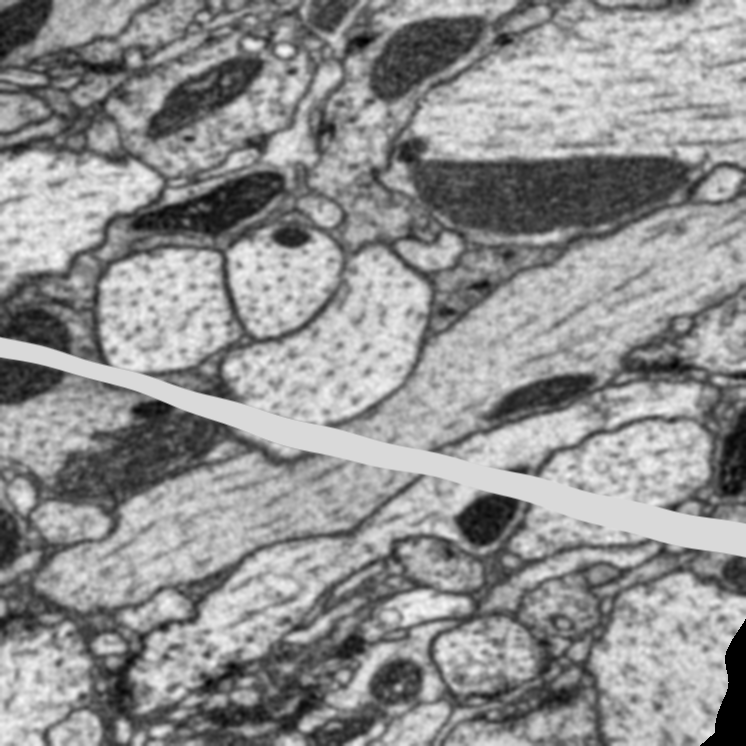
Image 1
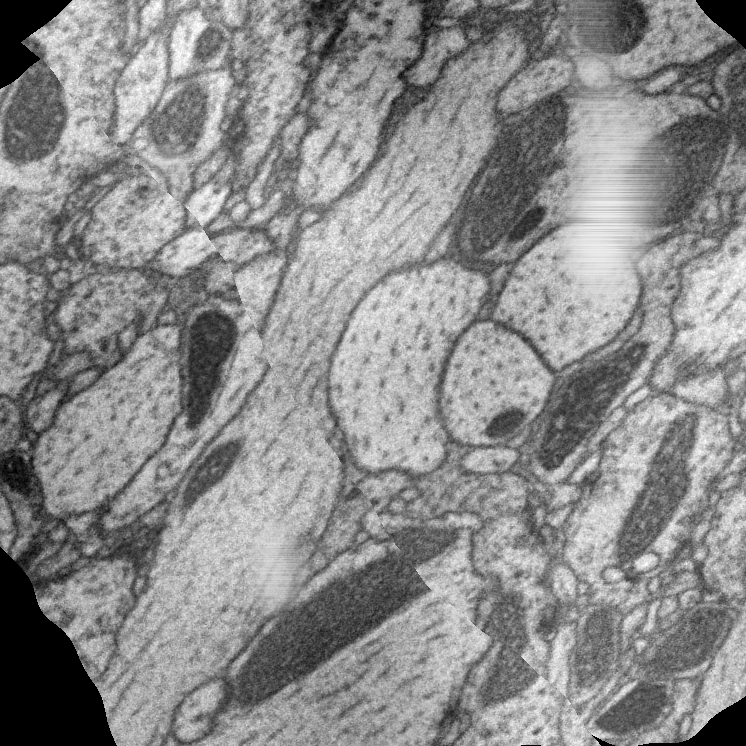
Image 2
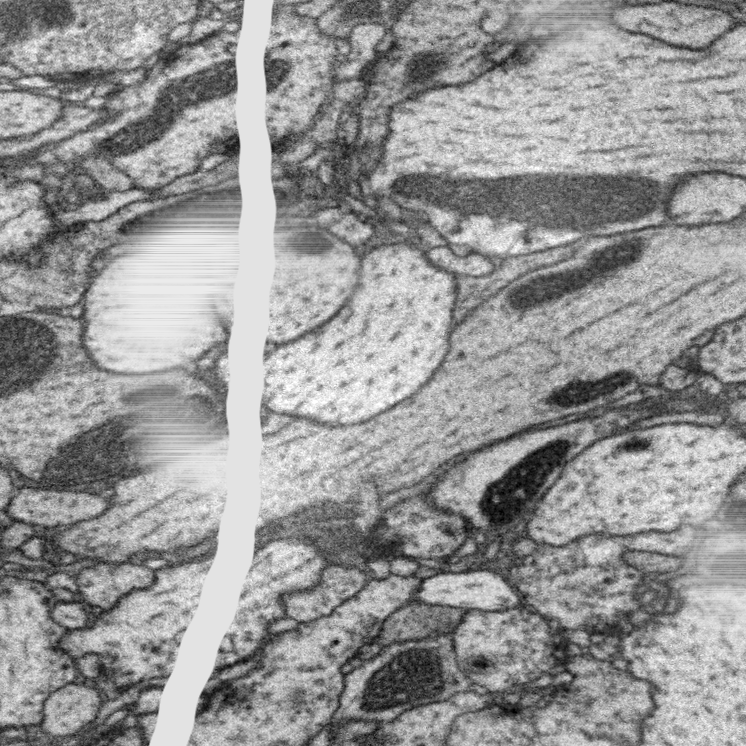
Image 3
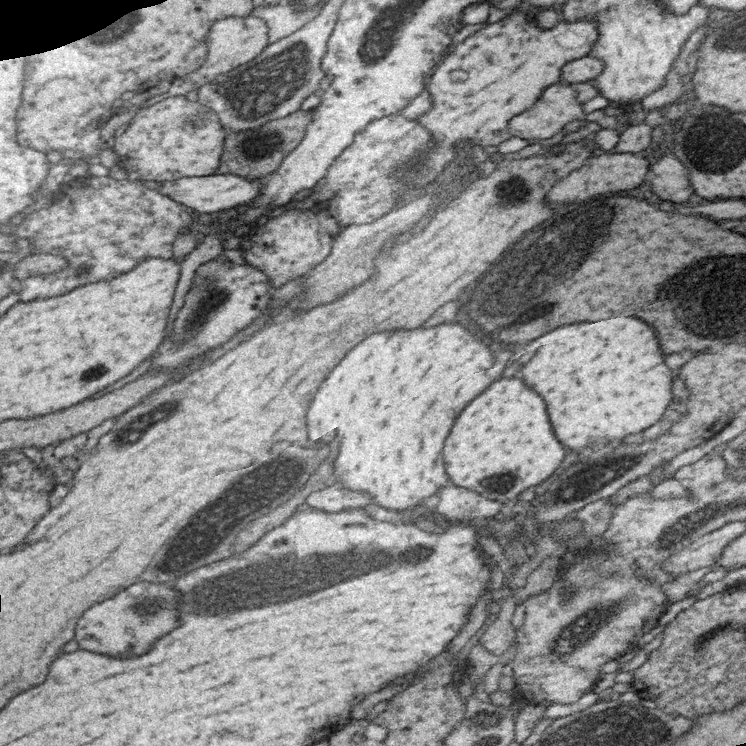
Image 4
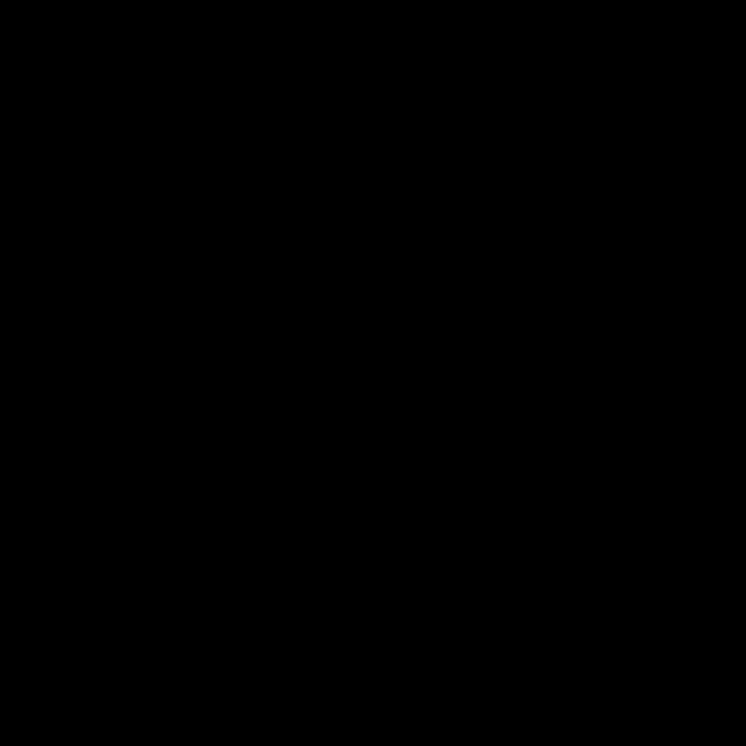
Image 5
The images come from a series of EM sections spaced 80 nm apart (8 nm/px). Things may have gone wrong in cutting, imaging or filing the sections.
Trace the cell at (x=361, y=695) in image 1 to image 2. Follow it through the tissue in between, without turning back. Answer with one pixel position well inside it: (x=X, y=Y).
(x=183, y=129)

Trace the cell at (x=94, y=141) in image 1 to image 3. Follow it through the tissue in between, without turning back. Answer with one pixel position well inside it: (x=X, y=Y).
(x=112, y=180)

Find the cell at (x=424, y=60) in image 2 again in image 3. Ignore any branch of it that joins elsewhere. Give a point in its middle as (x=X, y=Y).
(x=102, y=586)

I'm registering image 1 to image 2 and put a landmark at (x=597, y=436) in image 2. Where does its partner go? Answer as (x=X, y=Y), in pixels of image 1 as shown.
(x=222, y=173)

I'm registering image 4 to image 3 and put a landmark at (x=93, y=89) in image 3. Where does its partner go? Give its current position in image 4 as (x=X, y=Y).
(x=717, y=576)

